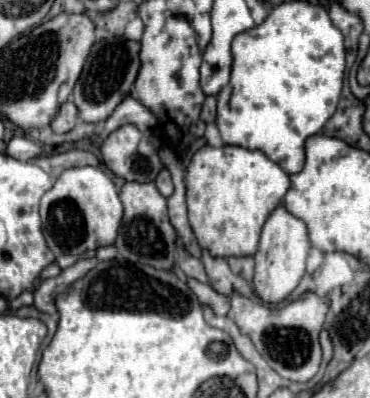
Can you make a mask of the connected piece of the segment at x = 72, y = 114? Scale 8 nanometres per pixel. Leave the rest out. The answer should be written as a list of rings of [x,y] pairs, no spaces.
[[[67,100],[65,104],[61,104],[59,114],[53,118],[51,130],[57,134],[63,134],[63,132],[69,132],[75,124],[77,124],[77,108],[71,100]]]

